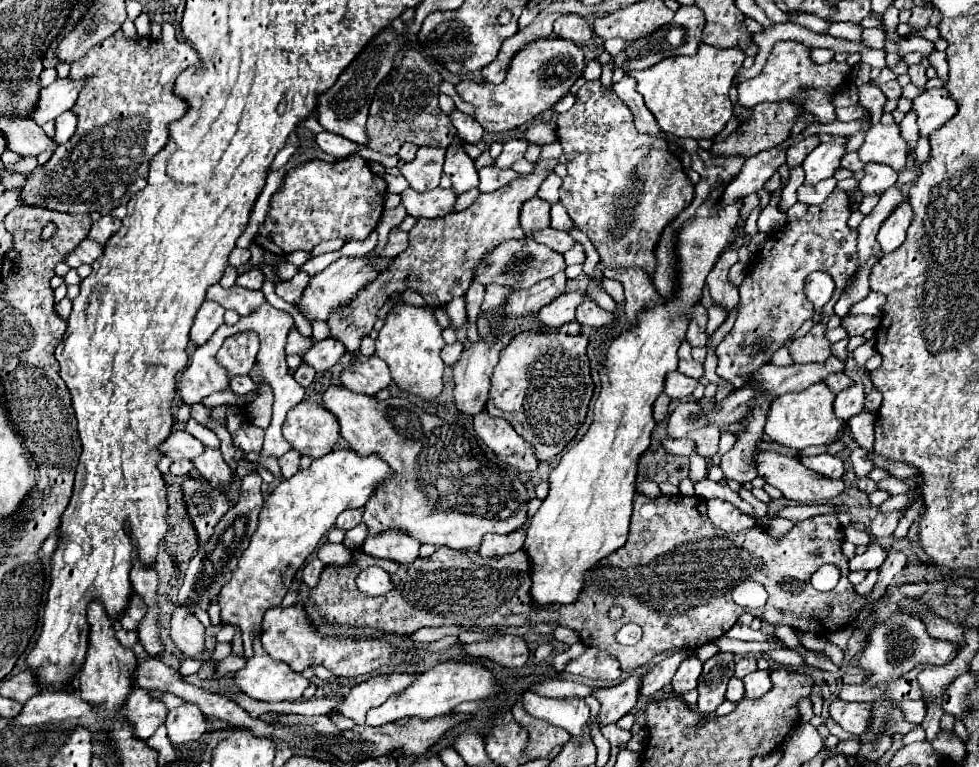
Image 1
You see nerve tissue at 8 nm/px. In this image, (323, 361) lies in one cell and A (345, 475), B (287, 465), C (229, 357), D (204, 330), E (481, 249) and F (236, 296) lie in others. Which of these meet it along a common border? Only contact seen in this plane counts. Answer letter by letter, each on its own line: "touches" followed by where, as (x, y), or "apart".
A: apart
B: apart
C: apart
D: apart
E: touches (339, 342)
F: apart

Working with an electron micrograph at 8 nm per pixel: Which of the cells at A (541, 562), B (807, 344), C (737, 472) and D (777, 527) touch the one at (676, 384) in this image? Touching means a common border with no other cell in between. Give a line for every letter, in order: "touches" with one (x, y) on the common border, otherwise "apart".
A: touches (665, 377)
B: apart
C: apart
D: apart

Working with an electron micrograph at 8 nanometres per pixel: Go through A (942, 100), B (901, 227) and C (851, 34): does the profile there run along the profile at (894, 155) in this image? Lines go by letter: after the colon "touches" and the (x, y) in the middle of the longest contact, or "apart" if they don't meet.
A: apart
B: apart
C: apart

